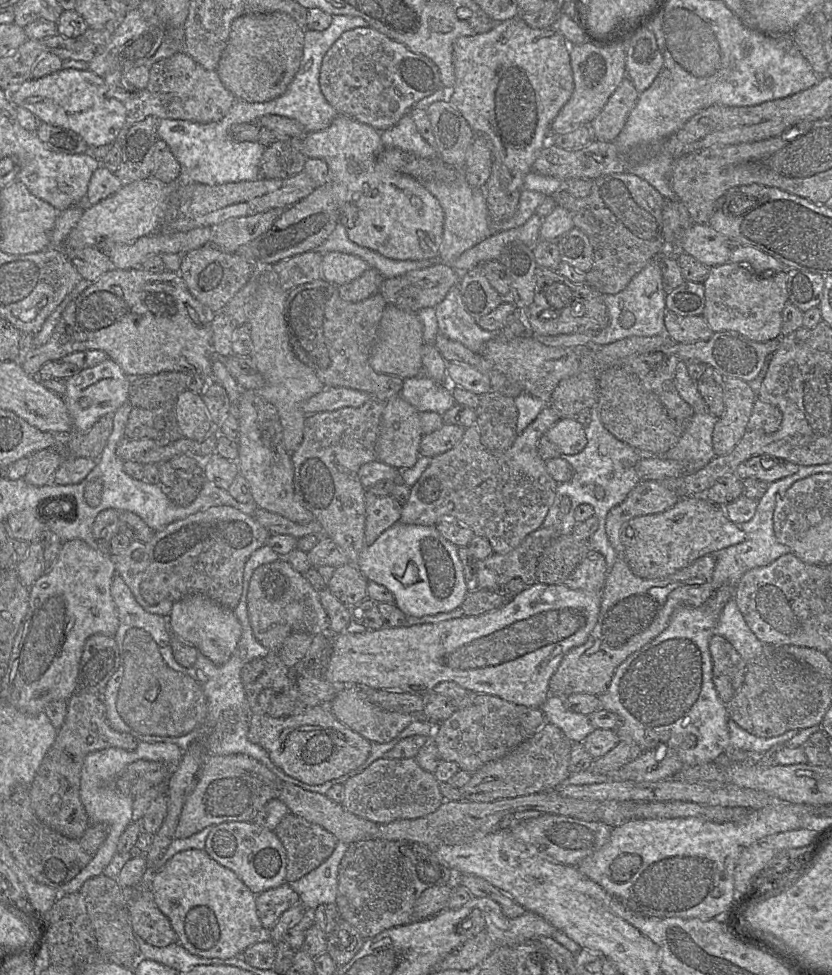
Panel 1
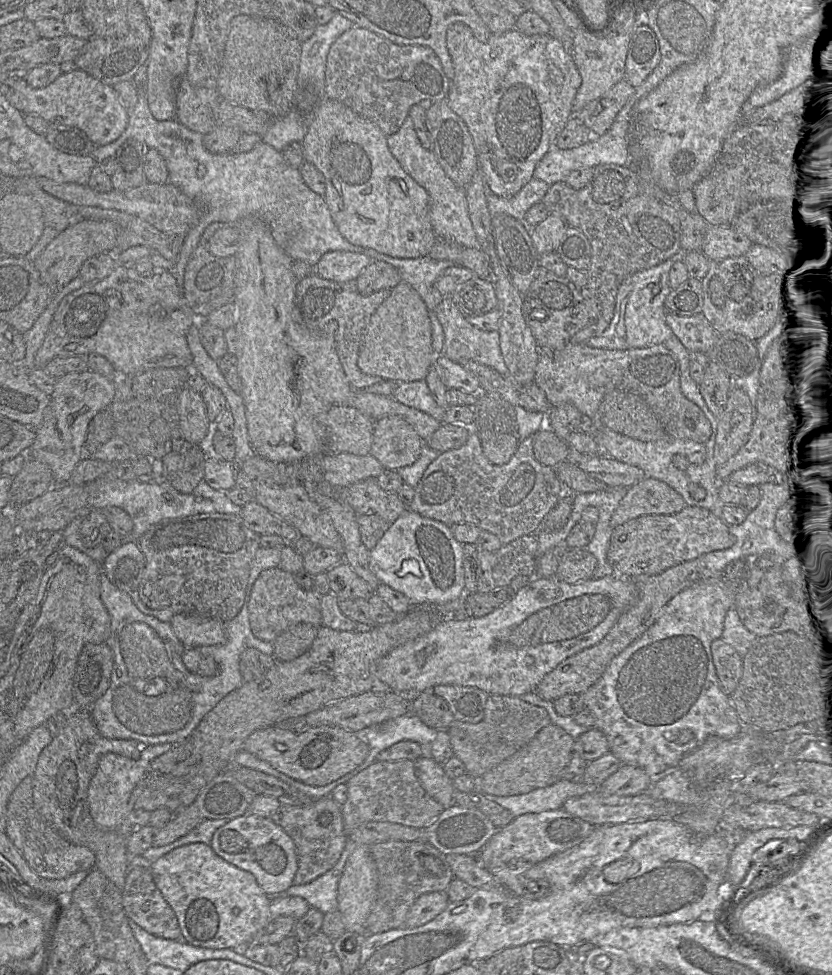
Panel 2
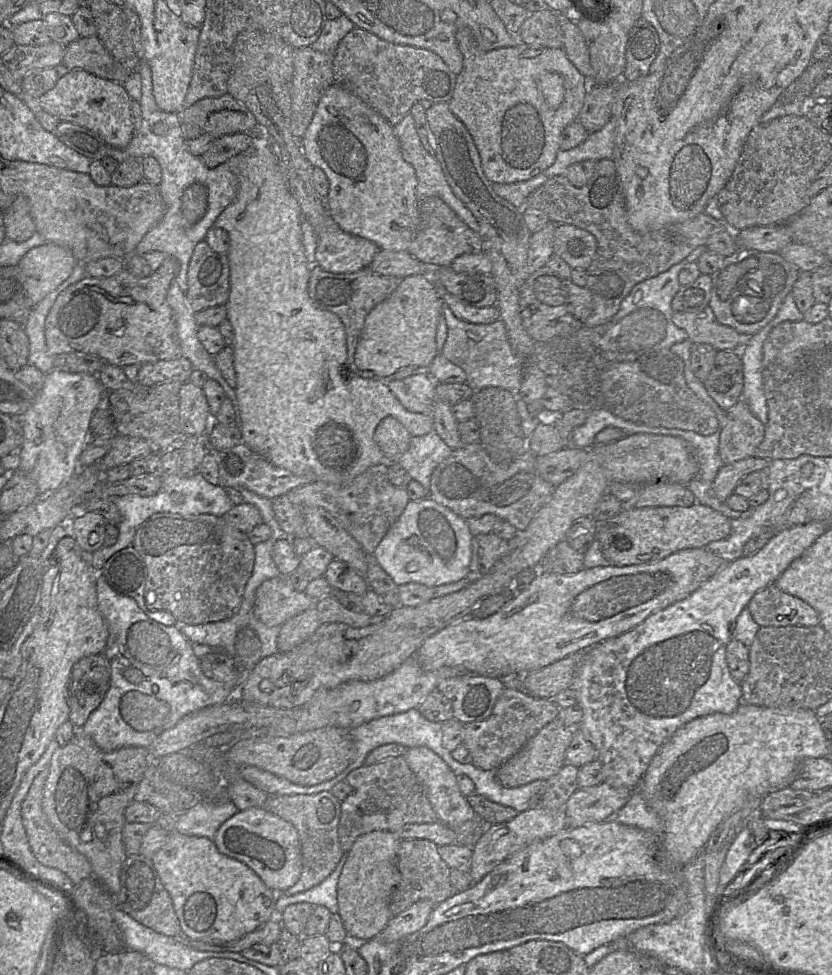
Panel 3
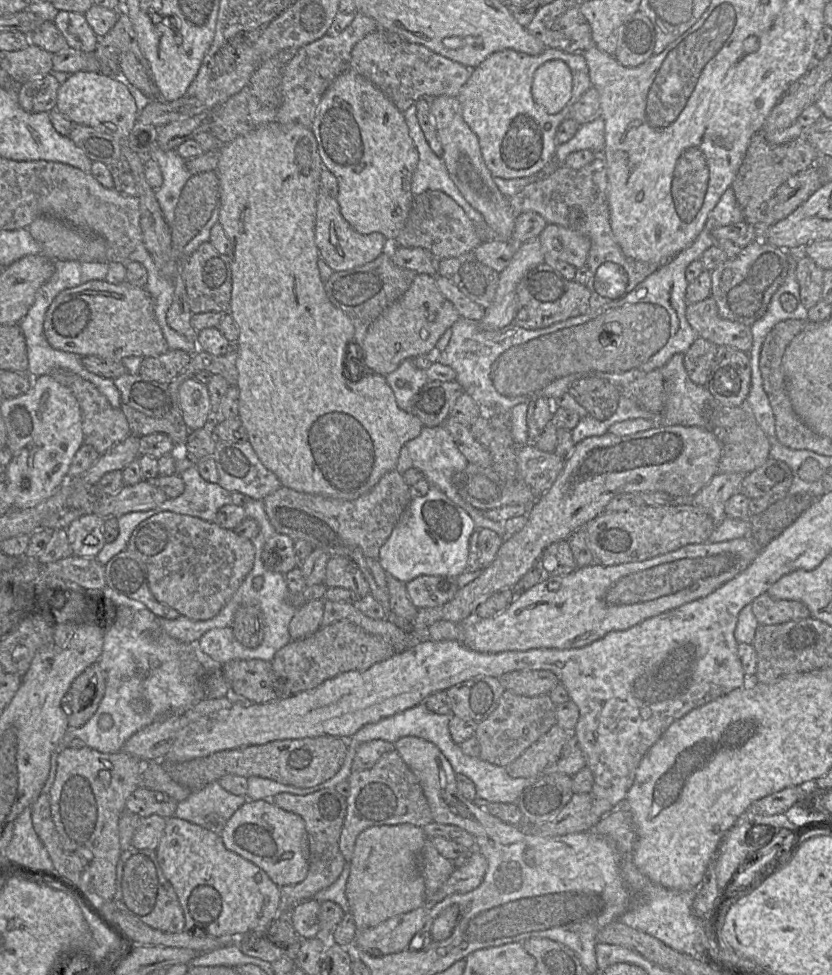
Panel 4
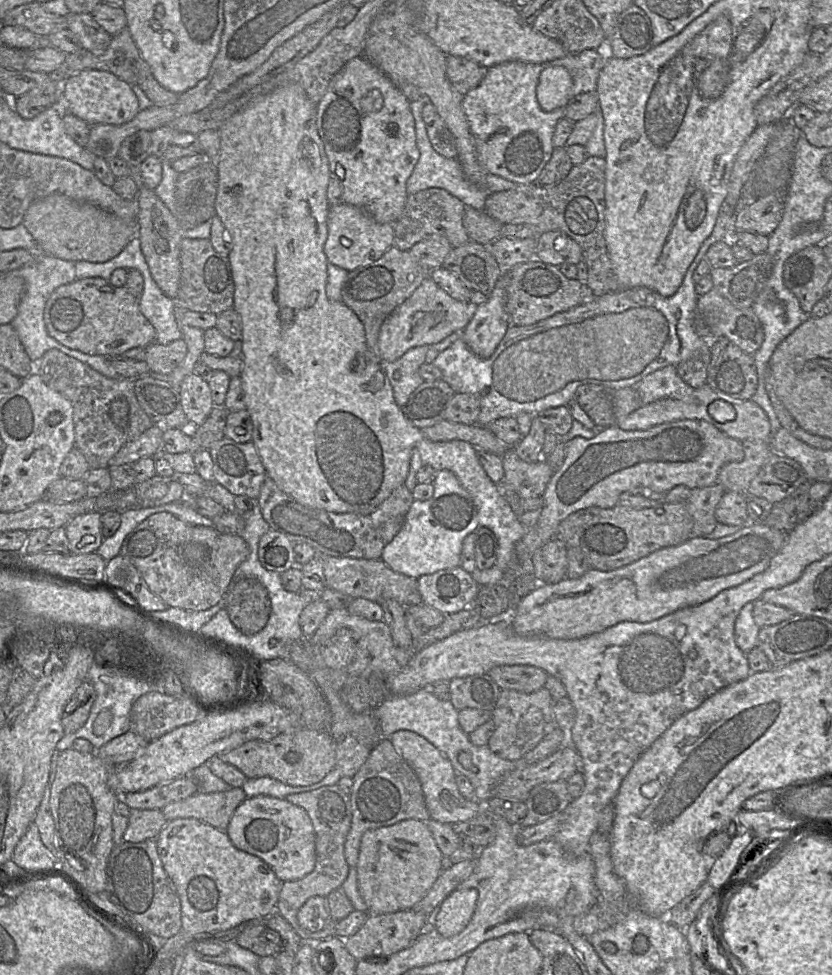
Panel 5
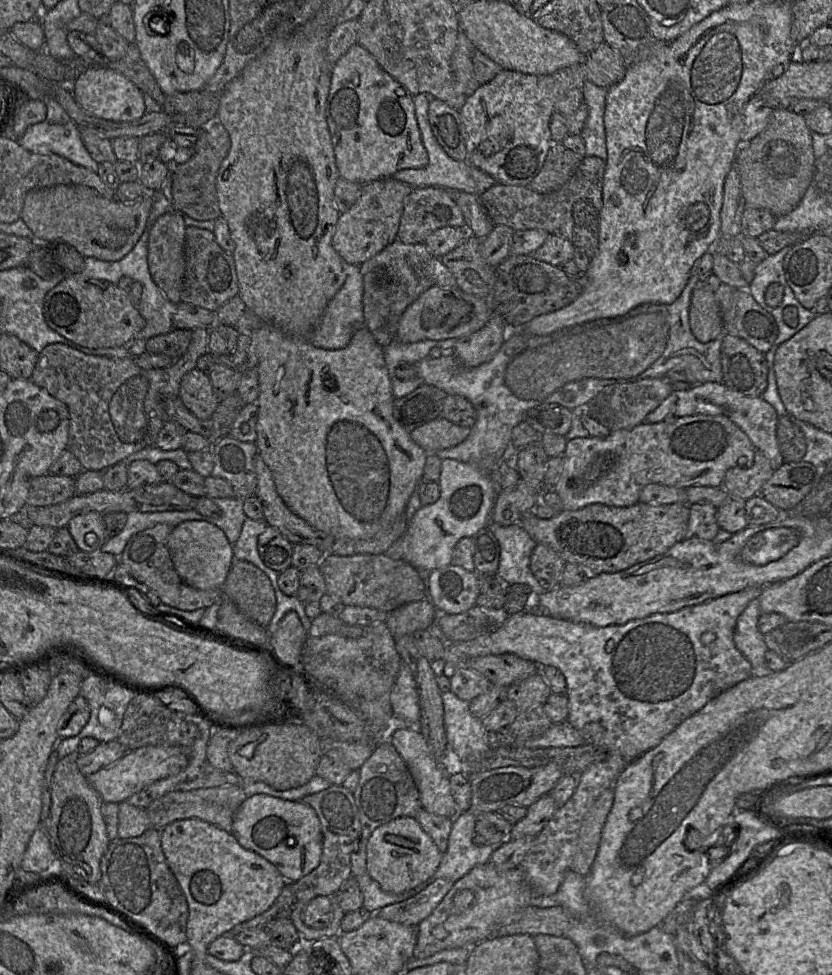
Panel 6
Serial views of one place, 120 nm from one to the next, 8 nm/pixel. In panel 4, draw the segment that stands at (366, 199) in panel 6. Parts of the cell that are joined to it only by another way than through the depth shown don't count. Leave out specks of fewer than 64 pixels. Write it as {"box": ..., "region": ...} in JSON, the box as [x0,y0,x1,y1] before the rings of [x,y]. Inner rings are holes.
{"box":[315,181,391,271],"region":[[[321,181],[316,199],[315,244],[320,258],[334,271],[350,270],[374,261],[391,243],[379,232],[360,234],[343,218],[336,199],[331,198],[322,188]]]}

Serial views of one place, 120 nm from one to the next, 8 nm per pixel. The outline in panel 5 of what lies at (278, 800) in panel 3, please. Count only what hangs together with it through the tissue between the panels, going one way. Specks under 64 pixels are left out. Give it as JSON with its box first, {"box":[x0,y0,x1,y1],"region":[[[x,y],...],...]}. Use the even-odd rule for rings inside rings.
{"box":[275,784,351,943],"region":[[[335,784],[309,792],[290,794],[285,799],[303,808],[312,821],[315,832],[316,862],[314,869],[303,878],[295,881],[286,881],[281,884],[275,911],[292,926],[303,942],[315,943],[335,936],[335,925],[337,922],[329,920],[322,930],[309,932],[300,927],[297,921],[297,913],[309,898],[328,896],[329,893],[340,888],[348,876],[349,865],[344,855],[344,843],[351,827],[350,796],[344,793],[338,784]]]}

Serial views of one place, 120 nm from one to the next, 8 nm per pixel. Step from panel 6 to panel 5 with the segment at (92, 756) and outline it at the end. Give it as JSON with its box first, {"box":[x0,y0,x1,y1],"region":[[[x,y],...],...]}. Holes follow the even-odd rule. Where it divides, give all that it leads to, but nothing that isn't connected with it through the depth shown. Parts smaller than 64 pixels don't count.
{"box":[95,731,148,765],"region":[[[128,731],[95,750],[110,765],[125,764],[133,760],[148,744],[145,739]]]}

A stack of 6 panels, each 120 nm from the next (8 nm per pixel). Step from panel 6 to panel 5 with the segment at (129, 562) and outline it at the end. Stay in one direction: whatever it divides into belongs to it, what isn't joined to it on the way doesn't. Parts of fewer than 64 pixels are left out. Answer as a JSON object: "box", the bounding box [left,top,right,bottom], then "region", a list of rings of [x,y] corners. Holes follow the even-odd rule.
{"box":[120,512,249,611],"region":[[[169,512],[153,514],[126,536],[120,554],[131,561],[149,589],[169,607],[203,611],[221,601],[236,569],[249,556],[249,548],[241,536],[219,534],[208,567],[193,570],[182,559],[182,548],[190,540],[193,526],[197,525],[186,524]]]}

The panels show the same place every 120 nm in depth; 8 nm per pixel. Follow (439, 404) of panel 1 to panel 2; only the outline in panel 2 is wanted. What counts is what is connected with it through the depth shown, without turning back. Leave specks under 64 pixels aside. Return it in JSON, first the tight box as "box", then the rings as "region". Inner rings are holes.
{"box":[392,379,445,422],"region":[[[425,379],[398,383],[392,397],[406,406],[425,412],[443,422],[445,411],[436,404]]]}

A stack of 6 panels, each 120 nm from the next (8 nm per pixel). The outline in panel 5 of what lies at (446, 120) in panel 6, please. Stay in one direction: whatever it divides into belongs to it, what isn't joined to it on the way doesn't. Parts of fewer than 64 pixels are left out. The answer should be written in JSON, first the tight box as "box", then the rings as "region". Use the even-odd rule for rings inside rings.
{"box":[422,104,456,158],"region":[[[424,104],[422,118],[433,149],[445,158],[456,158],[455,138],[433,104]]]}

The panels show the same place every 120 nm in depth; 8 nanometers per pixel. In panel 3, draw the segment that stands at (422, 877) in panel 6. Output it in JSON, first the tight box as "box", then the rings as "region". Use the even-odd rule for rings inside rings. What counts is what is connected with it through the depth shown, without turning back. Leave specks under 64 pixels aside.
{"box":[337,830,400,942],"region":[[[376,830],[359,836],[348,852],[347,861],[337,884],[338,914],[349,940],[365,942],[376,938],[392,918],[389,908],[392,893],[399,882],[397,851],[400,839],[392,831]]]}

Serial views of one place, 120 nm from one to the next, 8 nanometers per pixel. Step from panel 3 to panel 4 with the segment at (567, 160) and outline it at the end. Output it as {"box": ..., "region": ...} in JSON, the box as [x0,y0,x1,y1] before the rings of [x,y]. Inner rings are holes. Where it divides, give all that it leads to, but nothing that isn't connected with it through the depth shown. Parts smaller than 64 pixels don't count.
{"box":[554,117,605,165],"region":[[[601,117],[580,125],[576,134],[568,142],[556,147],[554,162],[563,165],[566,157],[578,150],[604,150],[604,131],[605,123]]]}

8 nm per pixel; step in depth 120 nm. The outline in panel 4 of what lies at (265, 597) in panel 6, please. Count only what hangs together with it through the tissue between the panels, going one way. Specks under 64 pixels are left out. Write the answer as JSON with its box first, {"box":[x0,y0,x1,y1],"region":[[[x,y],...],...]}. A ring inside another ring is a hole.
{"box":[231,604,264,648],"region":[[[241,604],[231,623],[234,637],[247,648],[258,647],[264,636],[264,618],[259,607]]]}

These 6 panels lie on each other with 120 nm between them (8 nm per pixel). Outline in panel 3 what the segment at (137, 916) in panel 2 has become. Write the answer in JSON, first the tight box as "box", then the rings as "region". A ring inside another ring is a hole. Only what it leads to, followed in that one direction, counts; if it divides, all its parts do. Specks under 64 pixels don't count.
{"box":[114,854,182,937],"region":[[[142,854],[128,855],[122,864],[120,880],[120,891],[114,896],[116,907],[137,922],[166,936],[174,937],[182,932],[172,899],[163,886],[151,858]]]}

